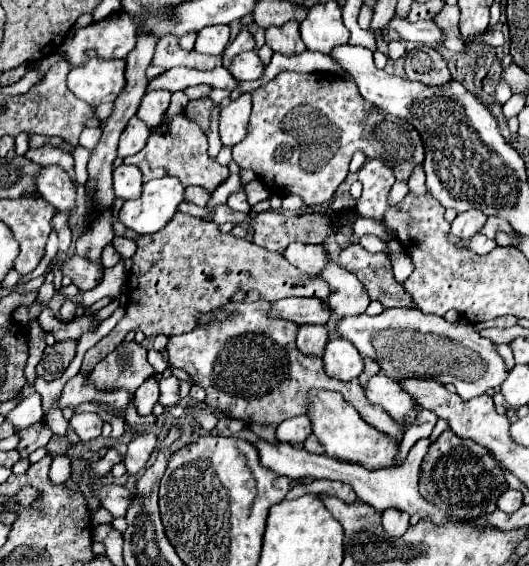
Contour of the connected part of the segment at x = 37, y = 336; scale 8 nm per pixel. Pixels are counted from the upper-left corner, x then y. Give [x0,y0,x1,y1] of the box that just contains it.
[25,319,47,383]

